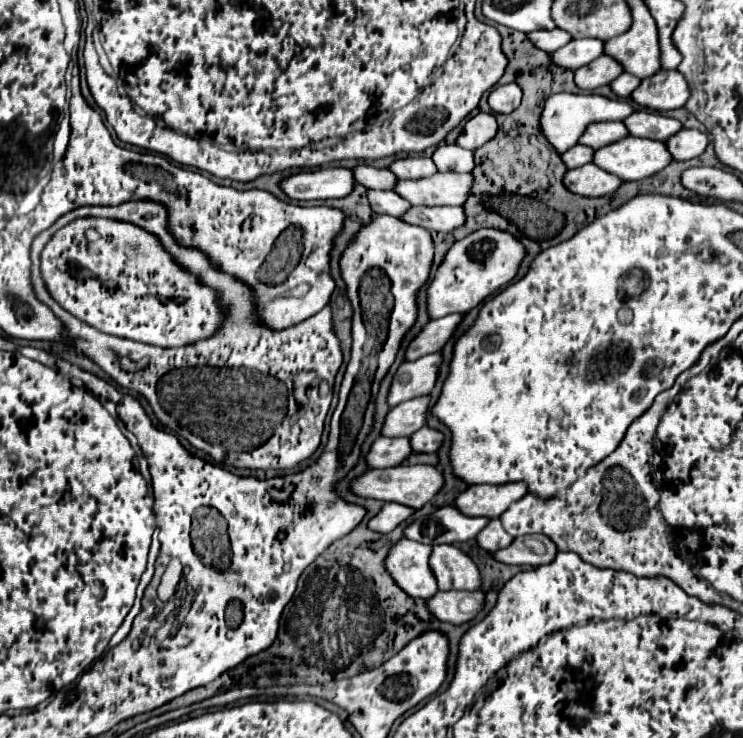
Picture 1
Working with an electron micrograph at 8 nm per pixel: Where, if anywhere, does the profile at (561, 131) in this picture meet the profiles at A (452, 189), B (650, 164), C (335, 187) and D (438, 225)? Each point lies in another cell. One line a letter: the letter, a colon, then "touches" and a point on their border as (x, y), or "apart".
A: apart
B: apart
C: apart
D: apart

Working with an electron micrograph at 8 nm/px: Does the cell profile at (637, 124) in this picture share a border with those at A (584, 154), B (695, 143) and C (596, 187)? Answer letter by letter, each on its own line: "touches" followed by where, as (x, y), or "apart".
A: apart
B: touches (674, 134)
C: apart

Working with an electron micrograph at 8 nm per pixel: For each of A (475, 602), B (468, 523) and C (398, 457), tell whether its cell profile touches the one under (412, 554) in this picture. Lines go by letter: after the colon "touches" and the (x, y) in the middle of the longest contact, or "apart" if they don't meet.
A: touches (433, 595)
B: touches (419, 541)
C: apart

